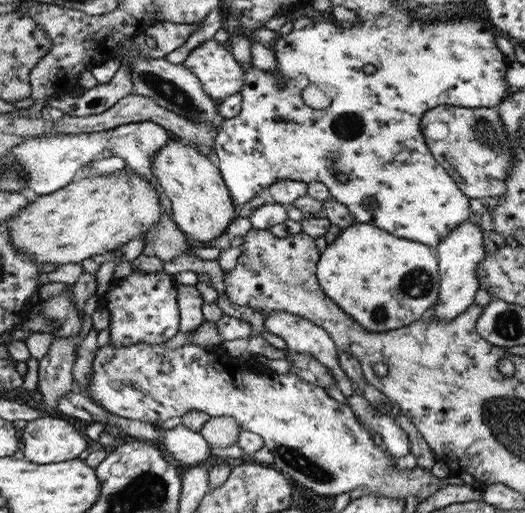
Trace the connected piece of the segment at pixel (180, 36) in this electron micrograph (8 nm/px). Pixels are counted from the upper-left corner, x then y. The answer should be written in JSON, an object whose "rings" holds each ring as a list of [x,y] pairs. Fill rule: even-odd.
{"rings":[[[169,21],[154,22],[144,34],[156,40],[156,47],[148,51],[151,58],[164,58],[165,55],[172,51],[182,48],[182,44],[196,32],[196,28],[201,22],[189,23],[172,23]]]}

